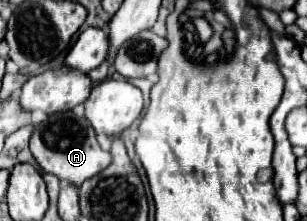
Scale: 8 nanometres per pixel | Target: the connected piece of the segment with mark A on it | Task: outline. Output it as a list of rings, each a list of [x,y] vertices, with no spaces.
[[[72,111],[52,113],[44,123],[38,123],[30,137],[30,151],[44,171],[54,173],[60,181],[72,185],[82,185],[88,177],[94,177],[110,163],[110,153],[100,149],[92,125],[86,119],[76,117]]]

